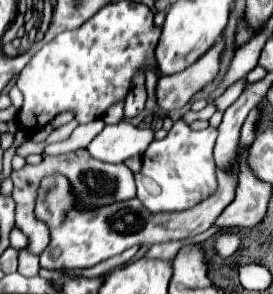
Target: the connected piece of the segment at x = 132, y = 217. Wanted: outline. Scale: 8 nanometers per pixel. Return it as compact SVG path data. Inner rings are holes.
M217 170L219 188L217 192L207 198L205 202L183 210L183 212L163 212L163 214L151 214L143 208L143 204L133 198L127 202L117 202L105 208L97 208L91 212L75 212L73 206L73 194L71 186L65 176L47 176L41 182L35 214L49 224L51 230L51 244L41 254L41 268L47 270L83 270L91 268L111 256L117 256L125 252L131 246L153 246L153 244L165 244L173 240L187 240L197 234L203 234L207 228L213 226L215 218L233 202L235 188L237 188L237 174L235 172L221 172Z

